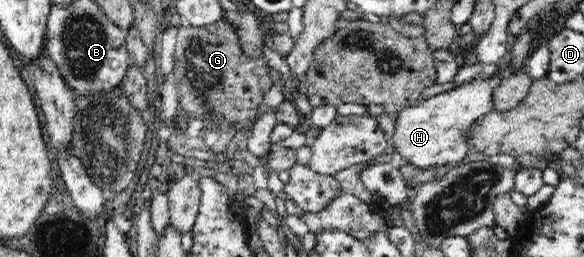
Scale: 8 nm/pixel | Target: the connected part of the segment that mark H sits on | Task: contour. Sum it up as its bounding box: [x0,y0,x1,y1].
[391,74,501,168]

